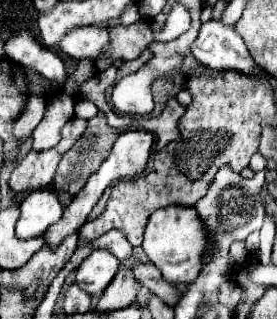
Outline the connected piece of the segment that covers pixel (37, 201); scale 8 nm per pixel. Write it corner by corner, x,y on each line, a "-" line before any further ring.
51,189
31,191
21,201
21,217
17,221
17,237
33,239
47,231
49,225
57,223
63,215
59,197

